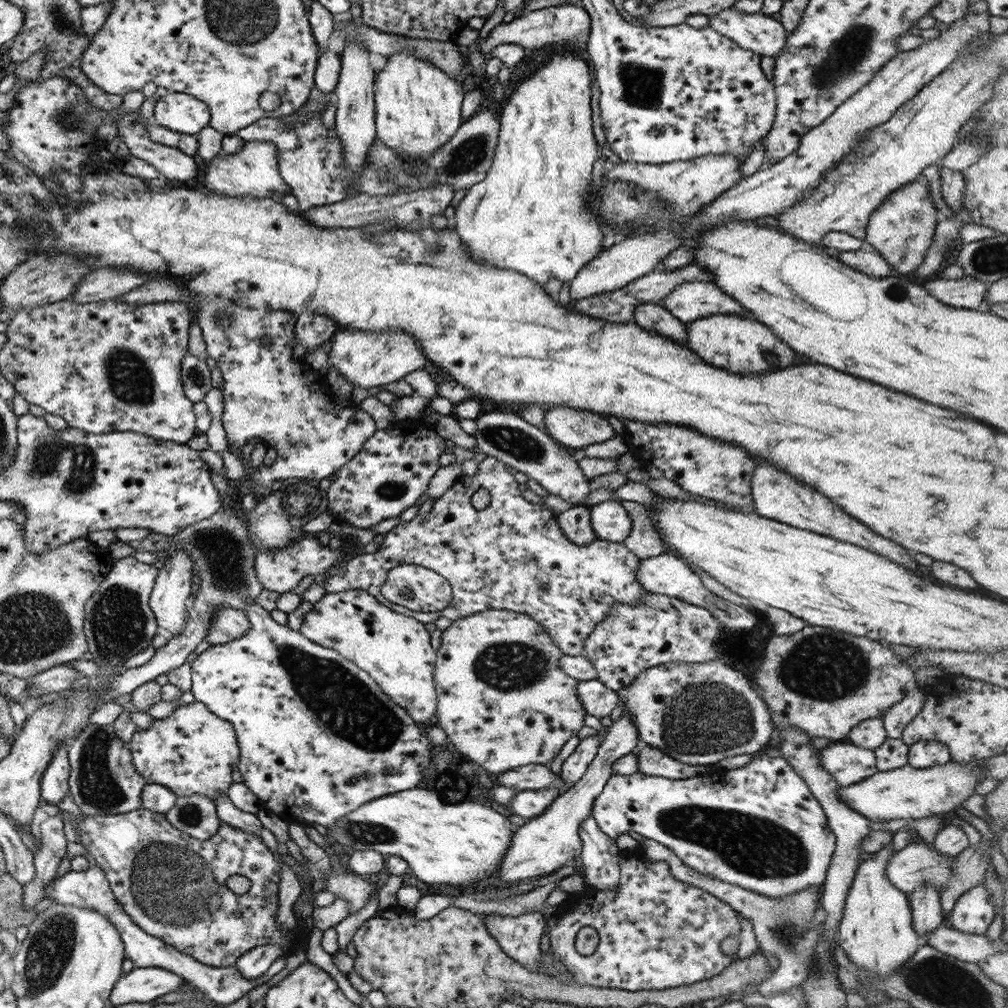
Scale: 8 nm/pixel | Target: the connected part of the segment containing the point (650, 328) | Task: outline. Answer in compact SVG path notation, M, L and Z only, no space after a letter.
M648 303L637 306L633 310L633 322L647 332L655 332L677 344L686 344L685 323L677 320L659 304Z

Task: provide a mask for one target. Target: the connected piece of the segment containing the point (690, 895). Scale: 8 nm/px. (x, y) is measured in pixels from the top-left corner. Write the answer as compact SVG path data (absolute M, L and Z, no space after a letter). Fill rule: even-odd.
M635 849L621 853L619 851L619 880L617 882L617 890L596 890L595 888L587 886L587 896L583 899L579 899L574 894L568 894L566 899L561 902L557 908L559 918L557 918L557 924L551 926L550 930L547 930L549 934L545 934L548 937L548 946L551 952L557 956L558 960L564 964L566 970L574 976L574 983L579 986L589 986L593 988L609 988L615 990L625 991L657 991L665 990L669 988L683 987L688 984L693 984L699 981L710 979L711 977L721 973L721 971L729 966L735 957L736 953L731 955L724 955L719 948L720 941L726 936L730 936L735 940L738 940L740 933L740 923L736 917L735 911L721 900L711 896L708 892L701 890L701 888L695 888L695 886L689 886L689 884L683 884L679 880L675 880L669 872L669 866L665 861L653 861L649 860L645 854ZM582 926L591 926L598 934L598 944L594 952L588 956L579 955L573 947L573 941L575 934Z

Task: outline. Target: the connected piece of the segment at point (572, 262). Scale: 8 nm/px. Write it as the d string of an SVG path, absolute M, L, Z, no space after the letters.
M563 50L561 54L553 53L539 69L530 76L518 82L513 88L513 92L503 104L499 121L498 142L494 150L494 155L490 167L486 169L485 177L478 183L469 187L463 198L454 208L455 235L459 238L460 244L468 253L471 261L485 264L485 266L495 266L495 268L505 268L521 273L533 280L536 286L544 287L547 280L555 278L561 282L570 281L585 264L596 258L602 252L603 232L601 232L600 222L595 219L595 215L589 211L589 200L591 200L591 170L593 162L597 160L599 150L596 147L596 140L593 138L591 130L591 108L589 107L589 74L587 63L575 53L575 50Z

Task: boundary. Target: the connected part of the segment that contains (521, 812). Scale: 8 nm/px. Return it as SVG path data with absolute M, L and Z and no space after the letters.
M541 788L541 790L519 791L515 794L506 806L513 814L523 818L535 818L543 814L551 801L559 795L557 788Z

